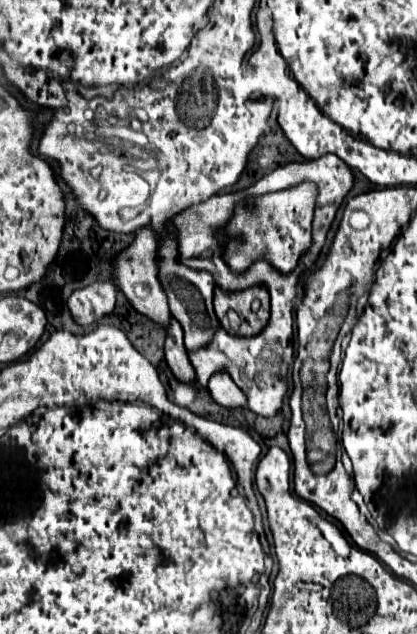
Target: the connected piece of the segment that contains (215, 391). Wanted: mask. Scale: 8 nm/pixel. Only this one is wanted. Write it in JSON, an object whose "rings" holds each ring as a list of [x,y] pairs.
{"rings":[[[219,373],[219,375],[213,375],[209,379],[209,385],[207,385],[211,397],[215,403],[223,405],[223,407],[229,407],[229,409],[235,409],[235,407],[245,407],[247,405],[247,397],[245,393],[229,379],[229,375],[225,373]]]}

